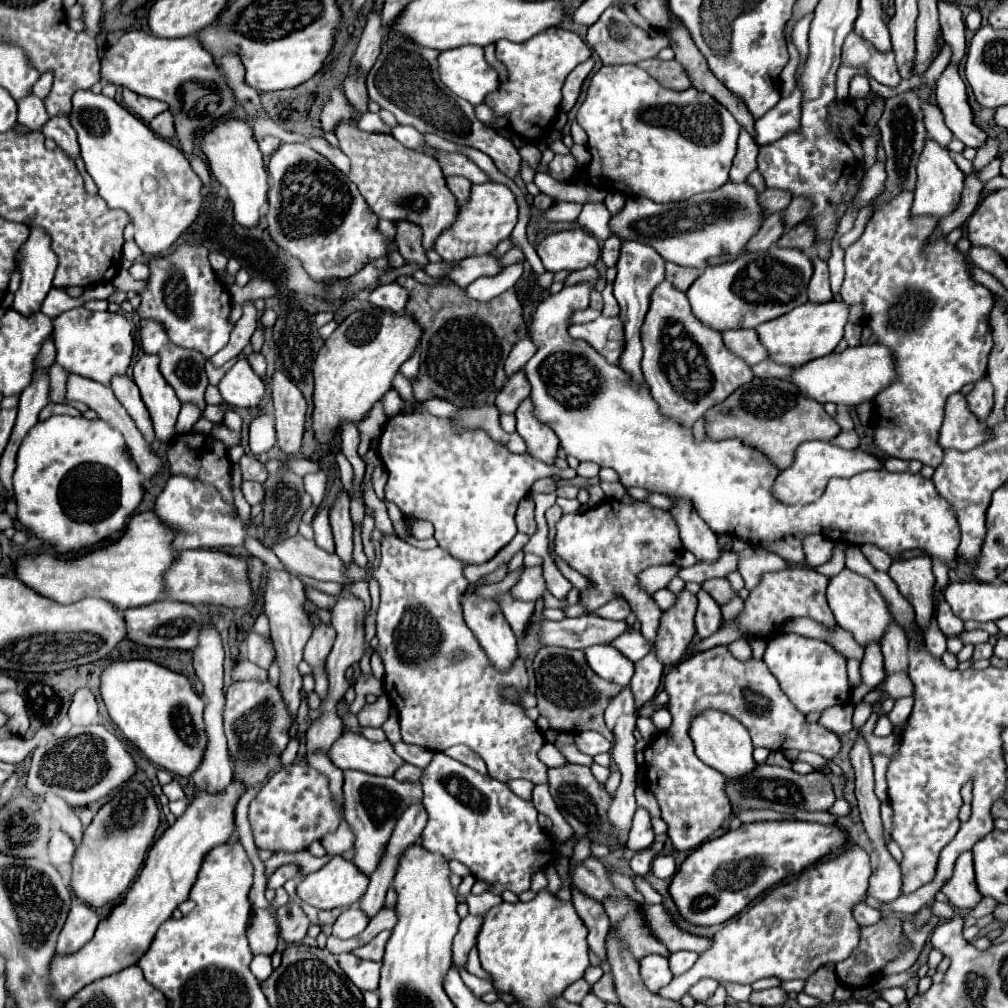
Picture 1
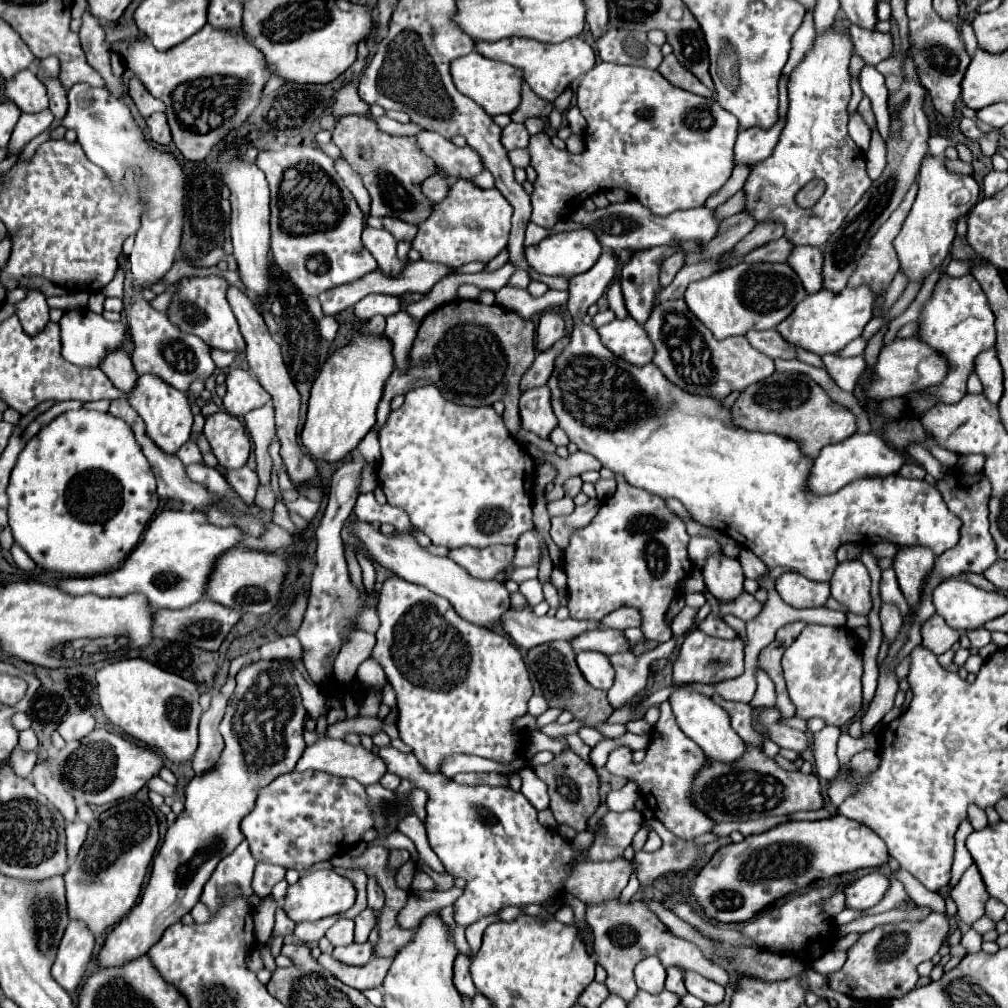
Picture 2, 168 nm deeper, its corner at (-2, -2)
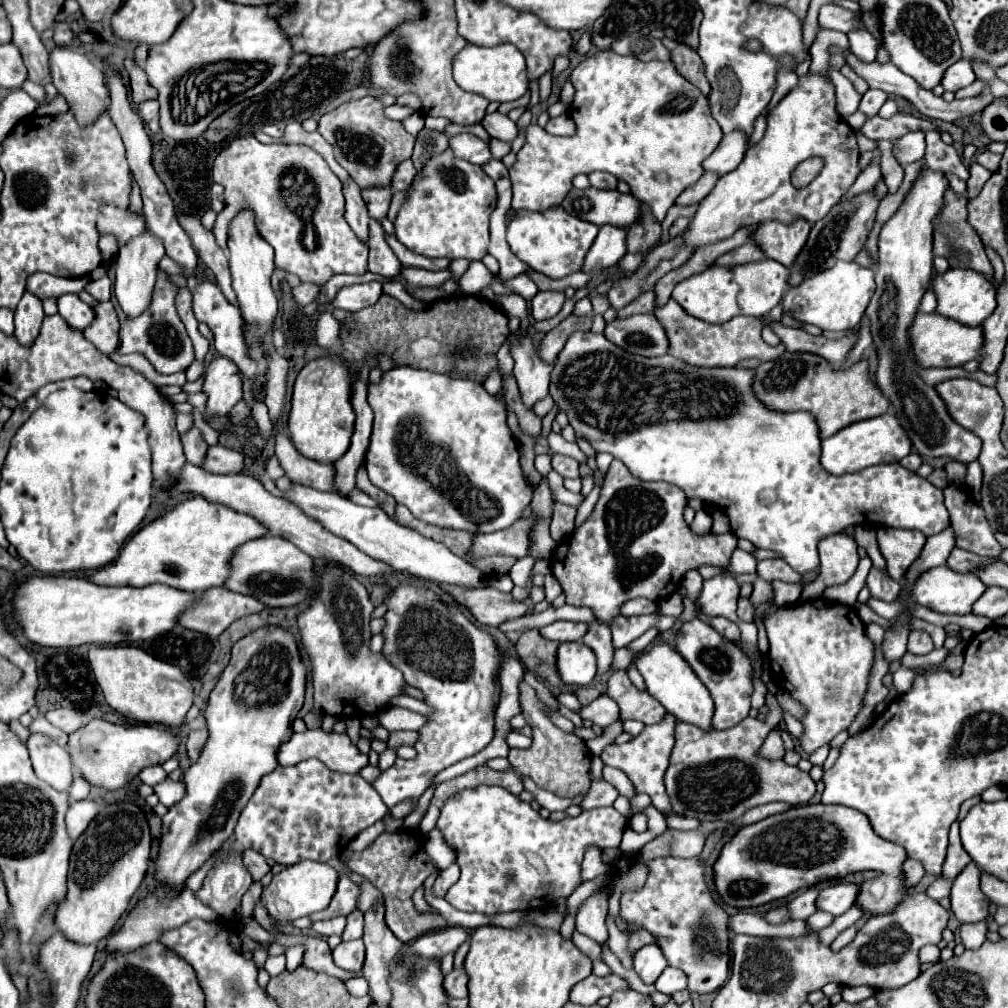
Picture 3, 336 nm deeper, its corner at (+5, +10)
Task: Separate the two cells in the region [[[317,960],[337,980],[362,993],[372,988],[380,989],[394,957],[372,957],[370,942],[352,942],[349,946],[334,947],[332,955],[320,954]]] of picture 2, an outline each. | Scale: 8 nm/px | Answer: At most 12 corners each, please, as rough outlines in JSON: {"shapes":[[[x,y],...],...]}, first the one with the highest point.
{"shapes":[[[370,942],[334,947],[342,964],[363,967],[372,959]],[[372,957],[366,966],[317,958],[337,980],[362,993],[380,989],[394,957]]]}

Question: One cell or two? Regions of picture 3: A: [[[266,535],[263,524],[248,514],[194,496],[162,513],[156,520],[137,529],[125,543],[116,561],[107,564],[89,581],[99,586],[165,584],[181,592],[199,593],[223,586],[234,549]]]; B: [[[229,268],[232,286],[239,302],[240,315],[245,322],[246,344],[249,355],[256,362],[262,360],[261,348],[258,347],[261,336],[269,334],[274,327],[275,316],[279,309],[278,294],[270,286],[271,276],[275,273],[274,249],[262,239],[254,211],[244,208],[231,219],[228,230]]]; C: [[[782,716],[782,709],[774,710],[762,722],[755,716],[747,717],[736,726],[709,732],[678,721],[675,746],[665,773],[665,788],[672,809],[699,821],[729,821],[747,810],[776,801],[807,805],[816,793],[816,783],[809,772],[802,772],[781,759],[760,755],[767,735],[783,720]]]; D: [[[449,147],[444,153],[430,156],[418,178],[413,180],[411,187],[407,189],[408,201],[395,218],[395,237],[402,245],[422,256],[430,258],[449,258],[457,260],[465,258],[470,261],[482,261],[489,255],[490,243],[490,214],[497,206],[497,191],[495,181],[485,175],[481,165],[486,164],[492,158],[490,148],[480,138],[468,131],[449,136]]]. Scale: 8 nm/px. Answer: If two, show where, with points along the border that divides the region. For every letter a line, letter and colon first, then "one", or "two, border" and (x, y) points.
A: one
B: one
C: one
D: two, border (450, 147), (450, 152), (455, 157), (480, 166)

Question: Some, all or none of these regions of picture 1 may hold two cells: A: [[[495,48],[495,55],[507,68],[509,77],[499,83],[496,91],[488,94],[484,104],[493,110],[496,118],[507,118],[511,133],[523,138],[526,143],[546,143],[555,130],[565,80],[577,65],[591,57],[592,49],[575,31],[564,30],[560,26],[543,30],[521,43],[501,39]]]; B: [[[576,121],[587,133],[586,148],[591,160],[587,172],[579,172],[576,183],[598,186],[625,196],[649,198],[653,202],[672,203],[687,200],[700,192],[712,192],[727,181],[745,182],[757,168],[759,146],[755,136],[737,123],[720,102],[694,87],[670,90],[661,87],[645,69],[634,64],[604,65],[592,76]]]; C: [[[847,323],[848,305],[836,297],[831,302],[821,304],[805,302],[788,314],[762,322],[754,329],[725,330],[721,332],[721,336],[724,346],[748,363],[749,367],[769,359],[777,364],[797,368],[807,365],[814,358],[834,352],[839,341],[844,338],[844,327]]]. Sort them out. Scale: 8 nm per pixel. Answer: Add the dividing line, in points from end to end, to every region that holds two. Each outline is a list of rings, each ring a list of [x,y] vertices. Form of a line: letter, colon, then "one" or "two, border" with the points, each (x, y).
A: one
B: two, border (741, 127), (737, 138), (737, 148), (729, 169), (729, 180)
C: two, border (754, 328), (758, 341), (764, 347), (768, 358)

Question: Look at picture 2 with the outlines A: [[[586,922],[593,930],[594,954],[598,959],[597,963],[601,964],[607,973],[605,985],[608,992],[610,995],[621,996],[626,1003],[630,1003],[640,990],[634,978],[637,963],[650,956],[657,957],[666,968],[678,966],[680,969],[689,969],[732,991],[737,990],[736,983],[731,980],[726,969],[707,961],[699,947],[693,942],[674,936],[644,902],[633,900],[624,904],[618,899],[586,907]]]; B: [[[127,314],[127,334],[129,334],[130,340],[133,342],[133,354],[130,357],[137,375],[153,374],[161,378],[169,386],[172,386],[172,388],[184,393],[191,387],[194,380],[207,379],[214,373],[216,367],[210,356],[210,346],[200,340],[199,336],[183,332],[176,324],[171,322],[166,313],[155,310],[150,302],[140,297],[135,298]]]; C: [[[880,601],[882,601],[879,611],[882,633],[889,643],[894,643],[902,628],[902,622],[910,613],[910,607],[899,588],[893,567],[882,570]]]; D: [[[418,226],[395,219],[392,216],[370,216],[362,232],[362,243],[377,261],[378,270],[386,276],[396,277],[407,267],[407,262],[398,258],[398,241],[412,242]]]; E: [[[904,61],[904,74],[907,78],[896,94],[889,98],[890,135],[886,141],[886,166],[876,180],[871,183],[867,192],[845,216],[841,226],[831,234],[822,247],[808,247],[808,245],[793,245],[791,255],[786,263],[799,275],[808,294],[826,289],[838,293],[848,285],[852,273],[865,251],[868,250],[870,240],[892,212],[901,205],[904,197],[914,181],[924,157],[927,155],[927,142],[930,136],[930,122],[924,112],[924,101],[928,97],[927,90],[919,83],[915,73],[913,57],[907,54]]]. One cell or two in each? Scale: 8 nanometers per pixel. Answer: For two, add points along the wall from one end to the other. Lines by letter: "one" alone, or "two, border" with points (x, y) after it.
A: one
B: one
C: two, border (882, 603), (893, 603), (904, 618)
D: two, border (365, 225), (384, 228), (397, 241)
E: two, border (820, 247), (821, 268), (823, 288)

